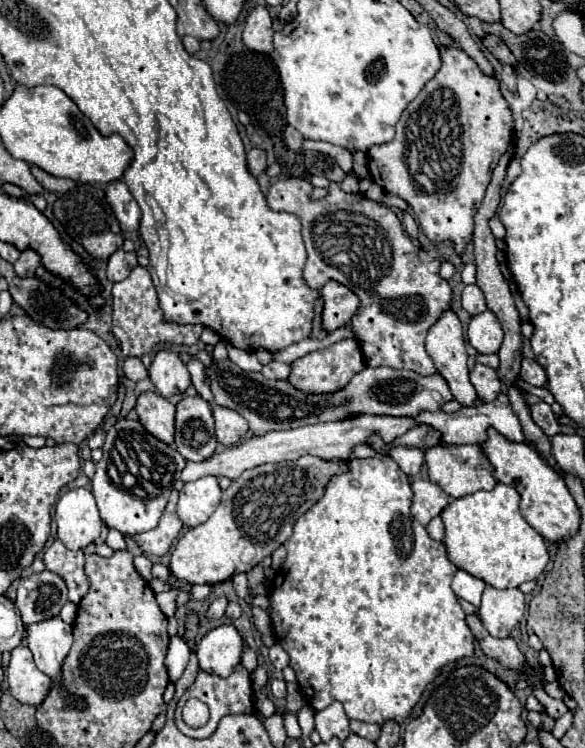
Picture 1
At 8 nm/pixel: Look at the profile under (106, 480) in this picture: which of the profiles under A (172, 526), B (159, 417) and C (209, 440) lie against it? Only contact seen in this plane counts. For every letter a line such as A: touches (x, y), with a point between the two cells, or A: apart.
A: touches (158, 520)
B: touches (152, 434)
C: touches (177, 451)

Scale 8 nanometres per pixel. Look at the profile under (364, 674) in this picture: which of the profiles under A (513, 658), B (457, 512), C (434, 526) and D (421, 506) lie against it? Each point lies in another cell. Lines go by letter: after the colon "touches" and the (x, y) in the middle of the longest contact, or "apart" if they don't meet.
A: touches (470, 630)
B: touches (448, 557)
C: touches (430, 536)
D: touches (410, 506)

